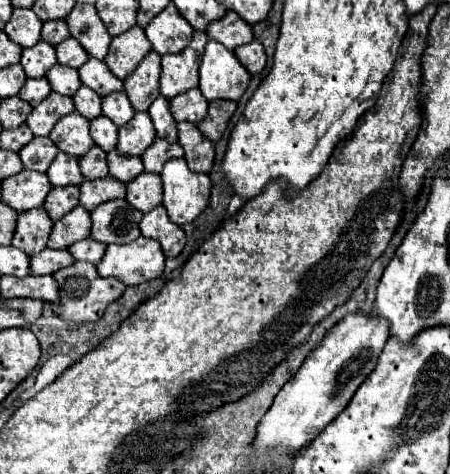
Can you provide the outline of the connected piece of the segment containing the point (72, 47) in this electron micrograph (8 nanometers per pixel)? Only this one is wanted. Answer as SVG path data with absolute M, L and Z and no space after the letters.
M69 37L69 39L61 41L59 45L55 45L55 51L57 51L57 61L61 65L73 67L73 69L79 69L89 59L87 51L73 37Z

